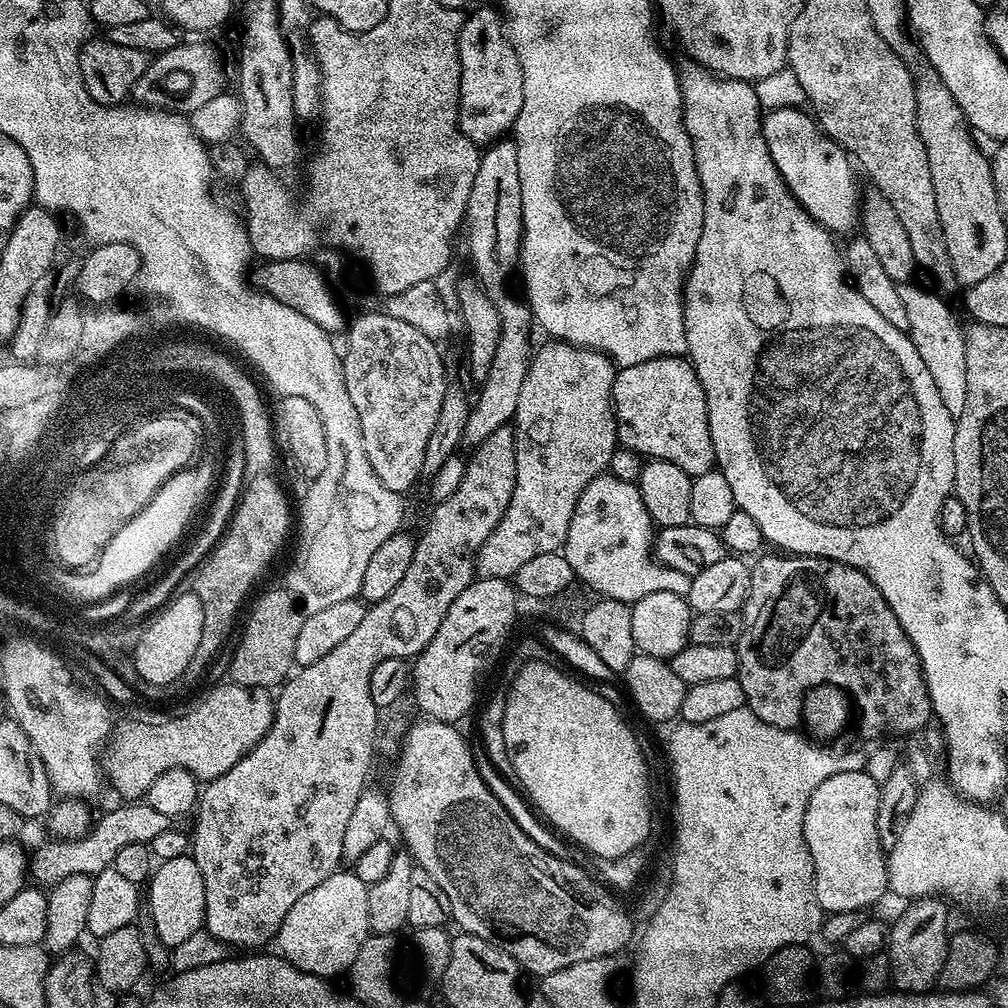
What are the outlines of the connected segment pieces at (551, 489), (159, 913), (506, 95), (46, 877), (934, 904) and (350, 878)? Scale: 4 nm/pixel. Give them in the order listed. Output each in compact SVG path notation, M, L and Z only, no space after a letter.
M547 342L535 349L534 355L528 365L526 382L522 382L522 394L518 398L518 410L514 427L516 429L516 485L514 494L510 498L510 506L506 514L498 522L496 529L486 538L486 542L476 555L476 571L481 577L493 576L499 580L508 580L515 577L518 570L522 570L525 562L530 562L530 558L538 558L538 554L550 554L560 552L566 542L566 534L570 530L570 520L574 518L574 510L578 498L582 494L584 487L588 485L596 476L603 476L609 471L612 456L618 451L618 441L616 433L616 418L612 407L612 387L614 386L617 374L617 365L613 364L609 356L603 352L594 352L591 348L575 348L573 344L563 342Z
M191 855L170 858L155 865L151 880L146 885L146 912L152 915L152 928L168 950L204 928L206 886L202 886L202 870Z
M495 7L493 8L494 9L480 8L473 16L469 15L467 19L465 19L464 25L460 27L460 37L456 43L458 46L458 54L460 55L460 128L464 132L464 136L473 140L477 146L495 144L496 141L501 139L505 134L511 133L516 119L520 116L522 102L524 101L524 75L522 74L522 66L518 62L518 54L512 49L512 41L508 39L505 17L501 15Z
M124 802L121 808L112 808L100 821L98 819L84 836L75 840L49 839L49 844L44 844L30 856L30 876L37 885L51 886L70 878L74 874L97 876L102 870L111 868L114 858L118 858L118 850L122 846L135 844L151 845L157 834L162 830L173 827L173 817L154 810L147 802Z
M917 898L890 928L886 955L892 964L892 983L902 992L930 992L939 985L948 953L948 908L937 898Z
M337 870L334 874L330 874L330 878L326 878L326 882L318 882L314 890L302 894L302 898L298 898L294 906L290 906L290 914L282 918L282 926L275 943L280 944L279 955L289 960L294 966L298 966L298 970L325 978L333 978L332 976L338 975L339 972L347 973L354 960L358 958L358 952L368 941L372 932L368 885L362 882L362 878L356 876L355 871L344 871Z

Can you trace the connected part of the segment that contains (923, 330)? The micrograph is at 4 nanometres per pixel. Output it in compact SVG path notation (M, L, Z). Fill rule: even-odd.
M915 284L901 285L899 287L899 298L902 304L906 306L906 314L909 319L909 336L915 344L915 349L922 357L927 370L930 372L930 378L934 380L934 386L938 389L938 394L942 397L942 402L946 405L946 410L950 411L952 417L957 417L965 410L966 404L966 352L965 342L961 328L956 326L956 322L947 306L949 304L933 291L926 291Z

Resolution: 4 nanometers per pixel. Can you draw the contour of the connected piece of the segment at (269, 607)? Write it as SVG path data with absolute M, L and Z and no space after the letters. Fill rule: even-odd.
M284 586L262 593L256 605L250 608L247 609L248 621L244 624L244 633L232 652L232 665L228 668L232 676L229 677L231 683L241 684L243 688L272 690L272 687L275 689L283 685L293 671L296 664L294 645L298 639L298 630L302 630L305 613L297 597Z

